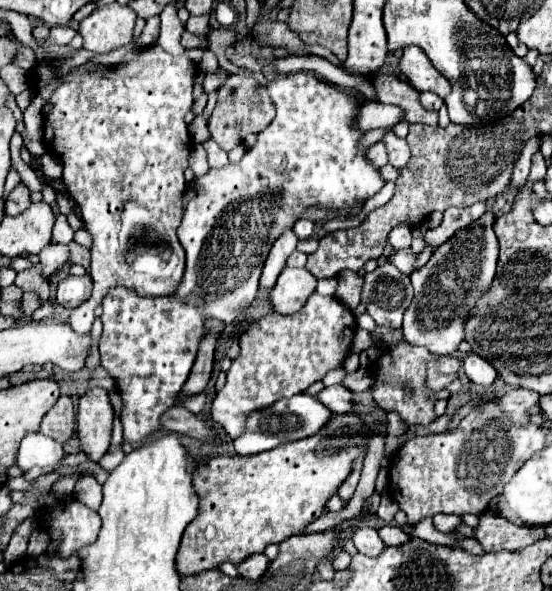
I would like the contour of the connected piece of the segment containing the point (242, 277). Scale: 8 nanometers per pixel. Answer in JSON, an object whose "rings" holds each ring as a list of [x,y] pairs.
{"rings":[[[296,72],[296,74],[288,74],[284,78],[272,80],[268,84],[268,94],[276,104],[276,118],[266,130],[262,130],[258,134],[258,142],[244,154],[244,158],[240,162],[228,164],[222,170],[210,170],[206,176],[196,180],[196,196],[188,202],[188,206],[184,210],[182,224],[180,224],[180,244],[184,246],[184,252],[186,252],[186,270],[184,270],[184,276],[182,276],[182,282],[180,282],[178,290],[174,294],[170,294],[170,296],[164,296],[164,298],[144,298],[144,296],[138,296],[136,290],[130,290],[126,286],[114,286],[114,288],[108,290],[106,298],[102,300],[104,312],[102,312],[100,318],[102,318],[102,324],[104,324],[104,330],[102,330],[102,336],[100,336],[100,360],[102,360],[102,368],[116,380],[116,388],[118,388],[118,394],[122,398],[122,414],[120,414],[120,418],[122,418],[122,426],[124,426],[124,442],[126,444],[140,444],[146,438],[150,438],[154,432],[162,430],[160,416],[174,404],[176,396],[180,394],[180,390],[182,390],[182,386],[184,386],[184,382],[186,382],[186,378],[190,374],[190,368],[192,368],[196,352],[198,352],[198,344],[206,334],[206,328],[204,328],[206,318],[214,318],[214,320],[220,320],[224,324],[232,324],[252,304],[252,300],[256,298],[258,280],[260,280],[260,274],[262,274],[264,260],[266,260],[274,240],[282,234],[282,230],[294,226],[294,222],[300,218],[300,214],[306,210],[306,206],[320,206],[320,208],[326,208],[326,210],[346,210],[346,212],[350,212],[352,208],[358,208],[360,204],[364,204],[370,196],[374,196],[386,184],[380,178],[378,168],[374,168],[370,162],[366,162],[366,158],[364,158],[366,150],[362,150],[358,146],[358,142],[360,142],[360,138],[364,134],[356,128],[358,106],[356,106],[352,96],[348,96],[346,92],[342,92],[334,84],[318,80],[310,72]]]}

